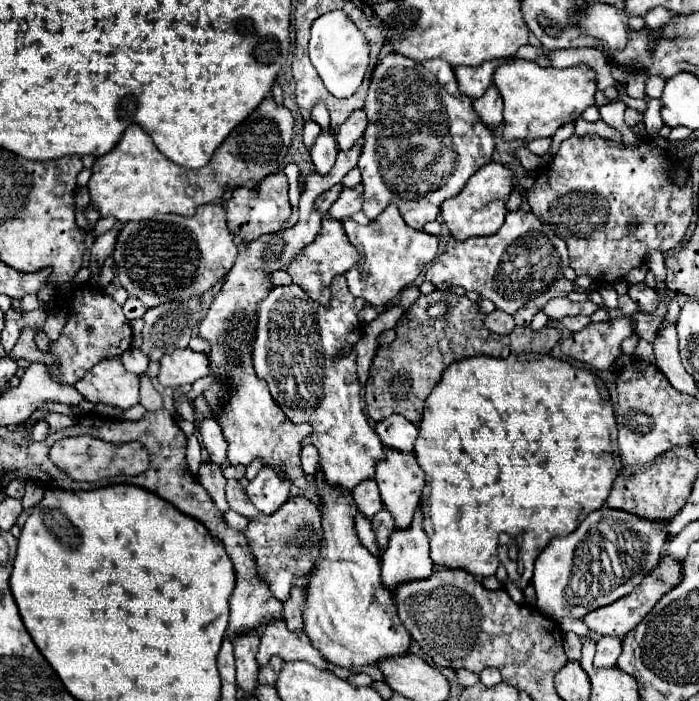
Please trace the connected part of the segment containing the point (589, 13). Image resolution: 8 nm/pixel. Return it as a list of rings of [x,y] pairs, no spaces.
[[[595,3],[583,9],[583,15],[579,17],[579,27],[587,35],[607,43],[609,49],[619,51],[627,45],[627,37],[629,37],[627,19],[629,15],[625,11],[619,11],[613,5]]]

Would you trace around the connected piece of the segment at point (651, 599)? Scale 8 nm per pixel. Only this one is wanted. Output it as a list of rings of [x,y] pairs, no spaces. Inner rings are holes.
[[[663,555],[659,559],[659,565],[655,565],[655,569],[651,569],[651,577],[647,577],[647,581],[643,581],[643,585],[639,585],[639,589],[635,589],[635,593],[621,597],[617,603],[611,603],[603,609],[595,609],[595,611],[587,613],[583,617],[583,621],[589,629],[593,629],[599,635],[613,635],[613,637],[623,639],[655,607],[659,597],[663,597],[663,593],[669,593],[673,589],[673,585],[677,585],[681,579],[683,579],[683,563],[675,561],[675,557]]]

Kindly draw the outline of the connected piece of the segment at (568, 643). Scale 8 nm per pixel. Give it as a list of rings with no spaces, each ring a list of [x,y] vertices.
[[[565,633],[565,655],[569,661],[579,661],[581,657],[581,639],[575,633]]]

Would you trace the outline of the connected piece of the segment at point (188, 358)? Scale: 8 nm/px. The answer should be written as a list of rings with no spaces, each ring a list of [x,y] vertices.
[[[175,349],[171,355],[161,357],[159,383],[163,387],[193,385],[197,379],[209,375],[209,359],[193,349]]]

